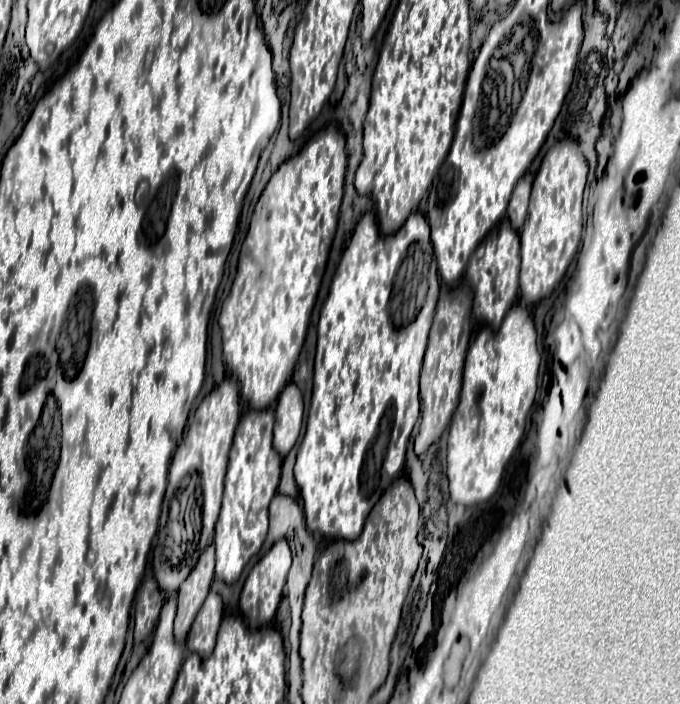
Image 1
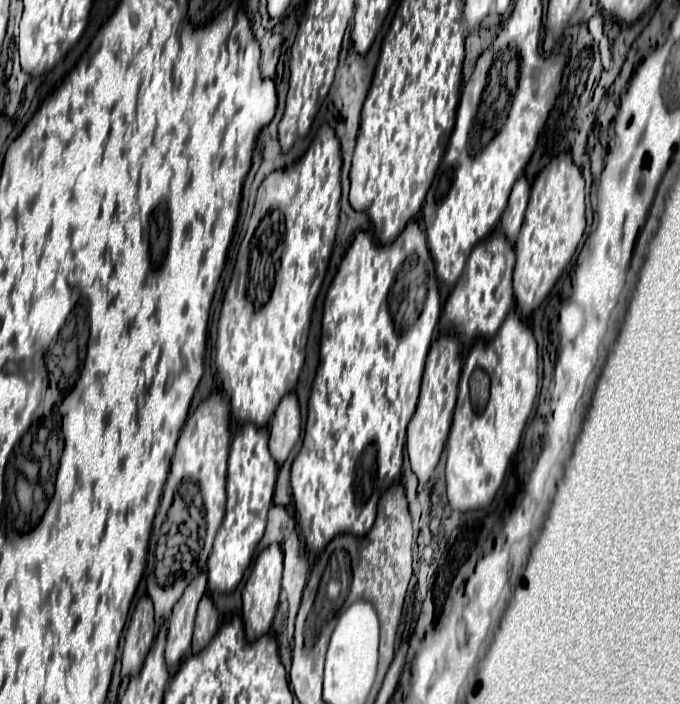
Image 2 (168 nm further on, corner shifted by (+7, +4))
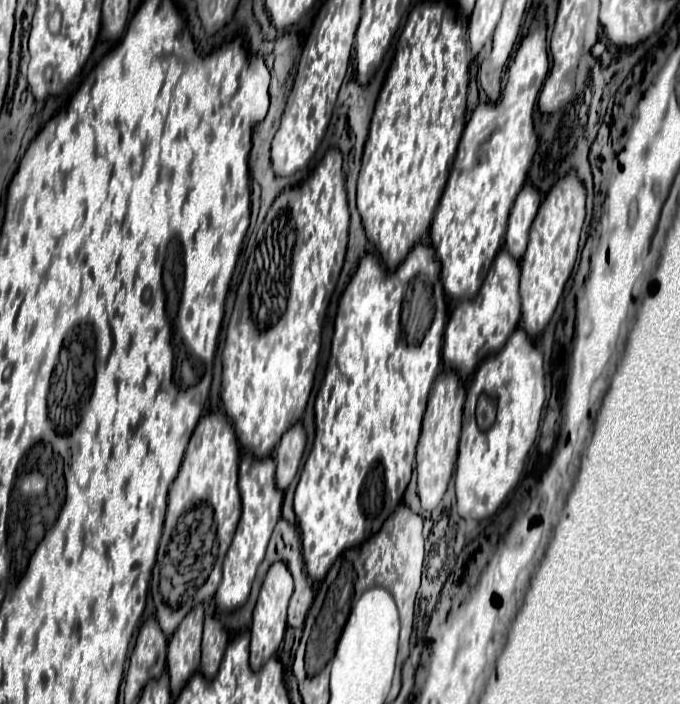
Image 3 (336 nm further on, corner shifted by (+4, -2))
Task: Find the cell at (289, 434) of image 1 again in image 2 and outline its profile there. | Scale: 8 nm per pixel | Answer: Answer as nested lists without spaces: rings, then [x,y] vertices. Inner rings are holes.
[[[287,394],[281,400],[269,424],[269,432],[271,432],[269,438],[271,456],[275,456],[275,460],[281,466],[301,436],[301,414],[299,414],[299,404],[295,394]]]

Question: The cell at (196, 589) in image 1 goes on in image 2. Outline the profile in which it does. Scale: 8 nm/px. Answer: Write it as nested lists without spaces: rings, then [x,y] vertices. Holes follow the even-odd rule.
[[[201,572],[193,582],[187,586],[181,600],[175,604],[173,614],[169,618],[169,632],[167,632],[167,648],[165,660],[171,670],[181,664],[181,660],[191,650],[191,636],[193,636],[193,620],[197,612],[197,604],[207,590],[207,574]]]

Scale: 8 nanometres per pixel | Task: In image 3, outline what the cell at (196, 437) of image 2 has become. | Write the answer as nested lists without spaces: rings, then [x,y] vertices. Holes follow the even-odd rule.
[[[204,414],[188,442],[180,472],[170,486],[164,532],[152,571],[152,577],[158,577],[158,590],[150,594],[166,638],[174,634],[178,622],[182,622],[192,606],[210,600],[218,588],[222,578],[222,560],[242,512],[236,488],[238,460],[238,440],[234,438],[234,428],[226,414]]]

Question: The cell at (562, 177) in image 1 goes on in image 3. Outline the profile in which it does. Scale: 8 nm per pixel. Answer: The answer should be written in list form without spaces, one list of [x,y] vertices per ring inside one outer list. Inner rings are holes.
[[[568,172],[560,178],[546,198],[542,200],[538,214],[530,228],[530,242],[520,260],[520,298],[522,298],[522,328],[530,336],[538,336],[544,326],[550,322],[558,300],[562,296],[564,284],[568,282],[576,256],[578,256],[578,240],[584,224],[584,202],[586,190],[578,180],[576,172]]]

